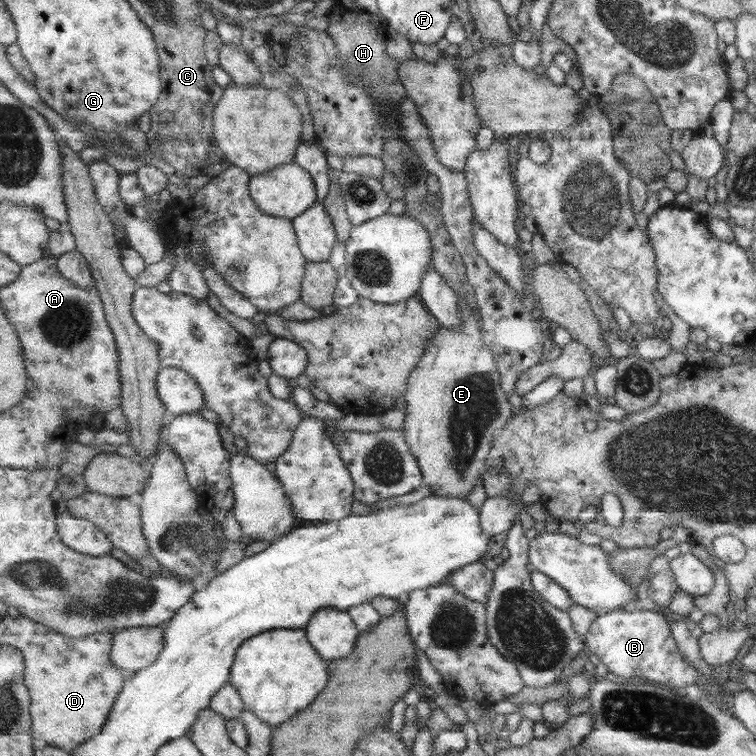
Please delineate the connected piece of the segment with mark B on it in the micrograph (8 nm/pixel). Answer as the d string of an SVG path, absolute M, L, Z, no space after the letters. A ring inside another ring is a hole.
M637 609L634 612L617 610L605 614L599 614L597 620L591 625L589 633L584 636L584 642L589 653L595 654L599 661L607 666L608 670L626 680L647 680L660 682L661 685L671 685L673 688L685 688L689 684L696 684L698 670L683 659L682 652L672 634L670 622L658 613L657 610Z

